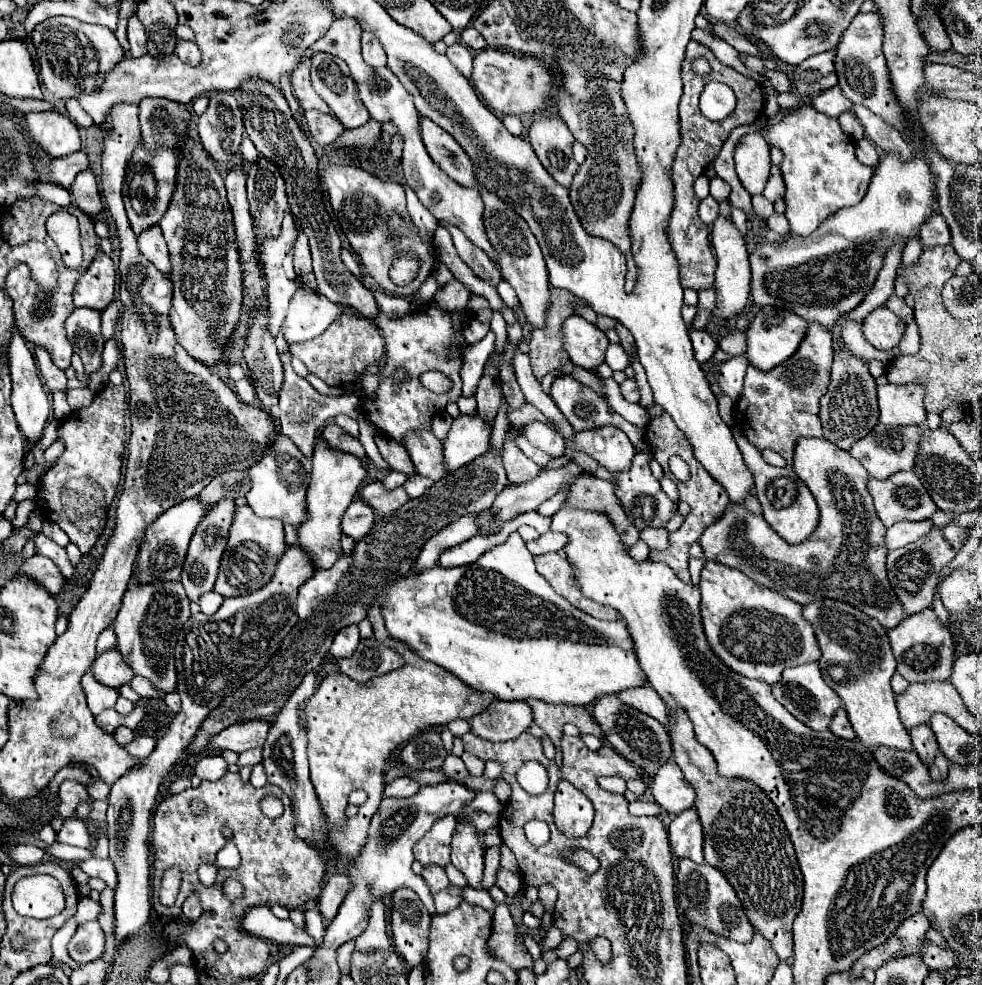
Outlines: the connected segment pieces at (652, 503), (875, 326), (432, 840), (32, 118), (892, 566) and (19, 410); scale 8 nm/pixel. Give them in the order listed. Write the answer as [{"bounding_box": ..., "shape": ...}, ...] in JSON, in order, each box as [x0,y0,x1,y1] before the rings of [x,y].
[{"bounding_box":[616,452,676,530],"shape":[[[636,452],[630,470],[616,474],[616,498],[620,498],[620,504],[624,506],[628,518],[632,520],[632,524],[638,530],[644,530],[648,526],[662,528],[662,524],[668,518],[672,518],[672,514],[676,512],[676,502],[672,502],[664,494],[660,482],[652,476],[652,472],[650,472],[650,454],[646,454],[646,452]]]},{"bounding_box":[864,308,906,350],"shape":[[[876,308],[864,318],[864,336],[878,350],[892,350],[898,346],[906,324],[888,308]]]},{"bounding_box":[414,815,457,866],"shape":[[[447,815],[434,822],[434,826],[424,834],[414,848],[414,858],[422,864],[436,864],[446,866],[450,860],[450,838],[457,825],[454,815]]]},{"bounding_box":[26,110,80,156],"shape":[[[58,110],[26,114],[26,130],[50,156],[68,156],[80,150],[78,126]]]},{"bounding_box":[886,528,956,614],"shape":[[[940,528],[932,530],[928,536],[920,538],[918,542],[892,550],[888,554],[888,562],[886,562],[888,580],[892,584],[892,590],[898,596],[900,604],[904,606],[906,614],[916,614],[916,612],[922,612],[924,608],[932,606],[932,598],[936,592],[936,584],[938,584],[938,574],[944,566],[948,566],[952,562],[954,556],[956,556],[956,552],[944,540]]]},{"bounding_box":[8,328,50,448],"shape":[[[16,328],[12,330],[12,342],[8,346],[8,358],[10,358],[10,376],[12,376],[12,408],[14,408],[14,416],[16,416],[18,428],[26,436],[26,442],[34,448],[34,446],[40,444],[40,440],[44,436],[44,426],[46,426],[48,416],[50,416],[50,404],[48,404],[48,396],[46,396],[46,392],[42,388],[42,382],[38,378],[34,356],[28,350],[24,338],[20,336],[20,332]]]}]

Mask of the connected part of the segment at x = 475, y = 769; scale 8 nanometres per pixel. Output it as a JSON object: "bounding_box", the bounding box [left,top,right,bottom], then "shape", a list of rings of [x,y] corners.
{"bounding_box":[466,752,484,776],"shape":[[[466,752],[466,768],[468,768],[468,772],[470,772],[472,776],[482,776],[482,772],[484,772],[484,762],[482,762],[480,758],[476,758],[474,754],[468,754],[468,752]]]}

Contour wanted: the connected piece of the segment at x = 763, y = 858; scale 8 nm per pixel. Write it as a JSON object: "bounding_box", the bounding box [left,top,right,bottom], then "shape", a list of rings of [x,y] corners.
{"bounding_box":[670,714,802,960],"shape":[[[676,714],[670,716],[670,736],[672,736],[672,748],[674,748],[674,760],[684,772],[686,780],[694,786],[696,790],[696,814],[700,816],[700,824],[704,830],[704,860],[706,864],[722,870],[722,874],[728,878],[732,888],[736,890],[736,896],[740,898],[744,912],[748,920],[752,922],[754,930],[762,934],[772,950],[776,952],[778,960],[790,960],[792,958],[792,922],[796,914],[800,912],[802,906],[802,872],[794,854],[792,840],[786,832],[786,826],[776,814],[776,808],[772,806],[770,798],[752,782],[746,780],[728,780],[720,778],[716,770],[716,760],[712,754],[694,738],[692,722],[688,720],[686,714]]]}

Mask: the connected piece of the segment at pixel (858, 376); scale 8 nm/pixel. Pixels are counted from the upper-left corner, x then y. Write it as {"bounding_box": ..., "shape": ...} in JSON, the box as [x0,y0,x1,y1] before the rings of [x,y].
{"bounding_box":[820,346,878,450],"shape":[[[840,346],[834,352],[830,386],[826,394],[820,398],[820,422],[824,438],[842,450],[850,450],[854,442],[864,438],[878,424],[876,382],[868,372],[868,364],[856,358],[846,346]]]}

